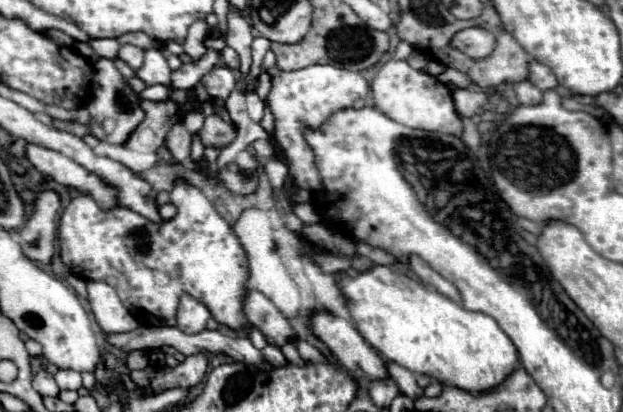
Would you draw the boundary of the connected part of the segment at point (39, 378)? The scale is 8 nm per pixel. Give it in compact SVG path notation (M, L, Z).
M40 370L40 372L34 376L32 384L34 384L34 390L40 392L42 396L58 396L58 392L60 392L54 376L52 376L50 372L46 372L46 370Z

